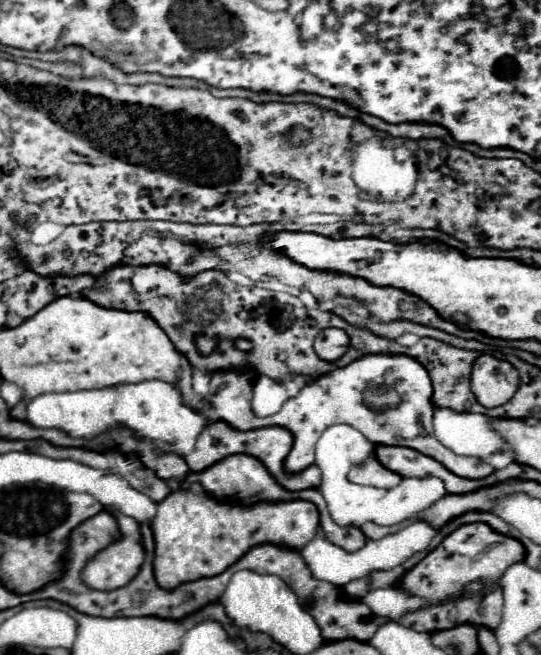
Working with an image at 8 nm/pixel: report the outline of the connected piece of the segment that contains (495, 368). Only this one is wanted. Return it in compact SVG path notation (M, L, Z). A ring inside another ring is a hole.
M486 354L474 362L474 394L486 408L506 404L518 390L518 380L518 372L510 362Z

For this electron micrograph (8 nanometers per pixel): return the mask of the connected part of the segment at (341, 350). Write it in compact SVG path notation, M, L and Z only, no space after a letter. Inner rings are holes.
M338 328L322 330L314 340L314 352L318 354L320 360L326 360L326 362L336 362L348 352L348 348L350 348L350 340L346 332Z

